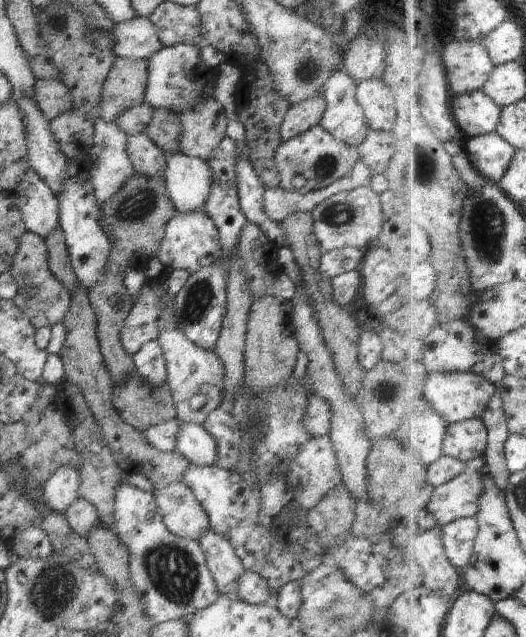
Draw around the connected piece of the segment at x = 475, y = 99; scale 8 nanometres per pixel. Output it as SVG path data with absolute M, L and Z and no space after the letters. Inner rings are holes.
M485 91L455 96L452 103L462 133L469 140L499 130L503 107Z

